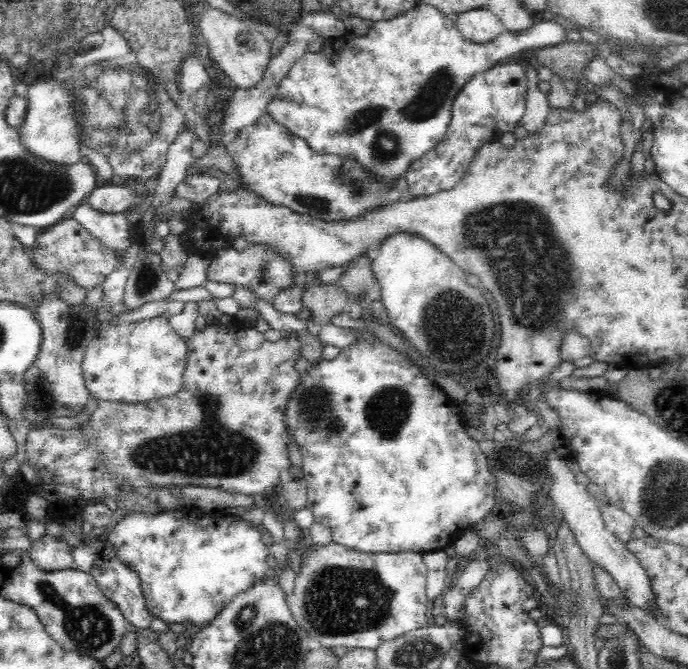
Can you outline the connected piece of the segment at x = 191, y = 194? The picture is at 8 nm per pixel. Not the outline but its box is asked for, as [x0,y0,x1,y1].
[170,172,222,202]

